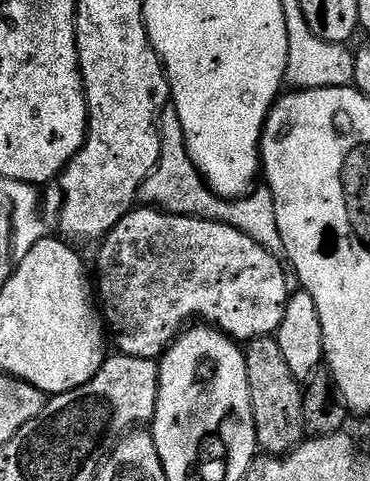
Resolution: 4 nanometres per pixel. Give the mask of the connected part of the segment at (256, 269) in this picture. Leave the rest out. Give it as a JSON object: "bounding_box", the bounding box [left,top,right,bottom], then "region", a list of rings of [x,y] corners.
{"bounding_box":[94,206,290,361],"region":[[[136,206],[108,231],[108,235],[103,237],[100,246],[100,257],[96,260],[96,272],[94,268],[94,276],[98,281],[98,307],[107,331],[110,333],[111,343],[112,340],[116,343],[115,351],[121,356],[159,361],[160,357],[167,352],[168,347],[176,341],[176,337],[185,331],[186,325],[189,323],[187,320],[191,316],[200,316],[196,318],[203,318],[205,321],[211,322],[221,332],[225,332],[237,342],[247,342],[257,340],[259,336],[275,334],[282,322],[282,314],[286,314],[286,302],[290,293],[286,290],[286,274],[282,274],[280,257],[270,254],[262,246],[258,246],[258,242],[254,242],[254,238],[242,234],[242,230],[238,230],[234,226],[219,224],[216,220],[199,220],[197,216],[172,215],[160,211],[156,207]]]}

